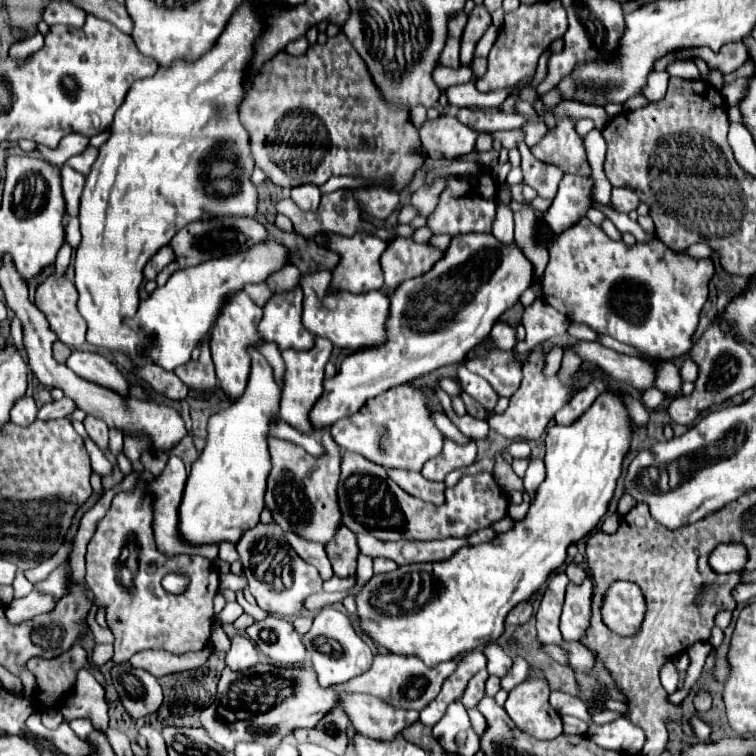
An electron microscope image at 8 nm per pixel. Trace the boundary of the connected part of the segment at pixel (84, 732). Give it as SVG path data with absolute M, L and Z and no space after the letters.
M73 719L69 725L81 739L85 739L93 731L93 723L89 719Z

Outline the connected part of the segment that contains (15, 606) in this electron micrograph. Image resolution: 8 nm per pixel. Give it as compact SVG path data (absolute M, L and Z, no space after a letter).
M31 591L27 597L21 599L13 599L7 607L7 619L13 625L19 625L23 621L33 619L35 615L47 613L49 609L53 609L55 599L51 595L43 595L37 591Z

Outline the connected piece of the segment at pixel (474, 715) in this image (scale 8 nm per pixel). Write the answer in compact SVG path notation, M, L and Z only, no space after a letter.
M471 709L471 711L469 711L469 717L471 717L473 729L475 729L479 735L483 735L483 733L487 731L487 721L485 721L485 717L483 717L477 709Z

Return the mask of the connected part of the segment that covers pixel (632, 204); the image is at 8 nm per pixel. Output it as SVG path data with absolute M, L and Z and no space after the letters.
M615 187L611 191L611 205L617 209L617 211L633 211L637 209L639 205L639 197L631 191L631 189L625 189L625 187Z

